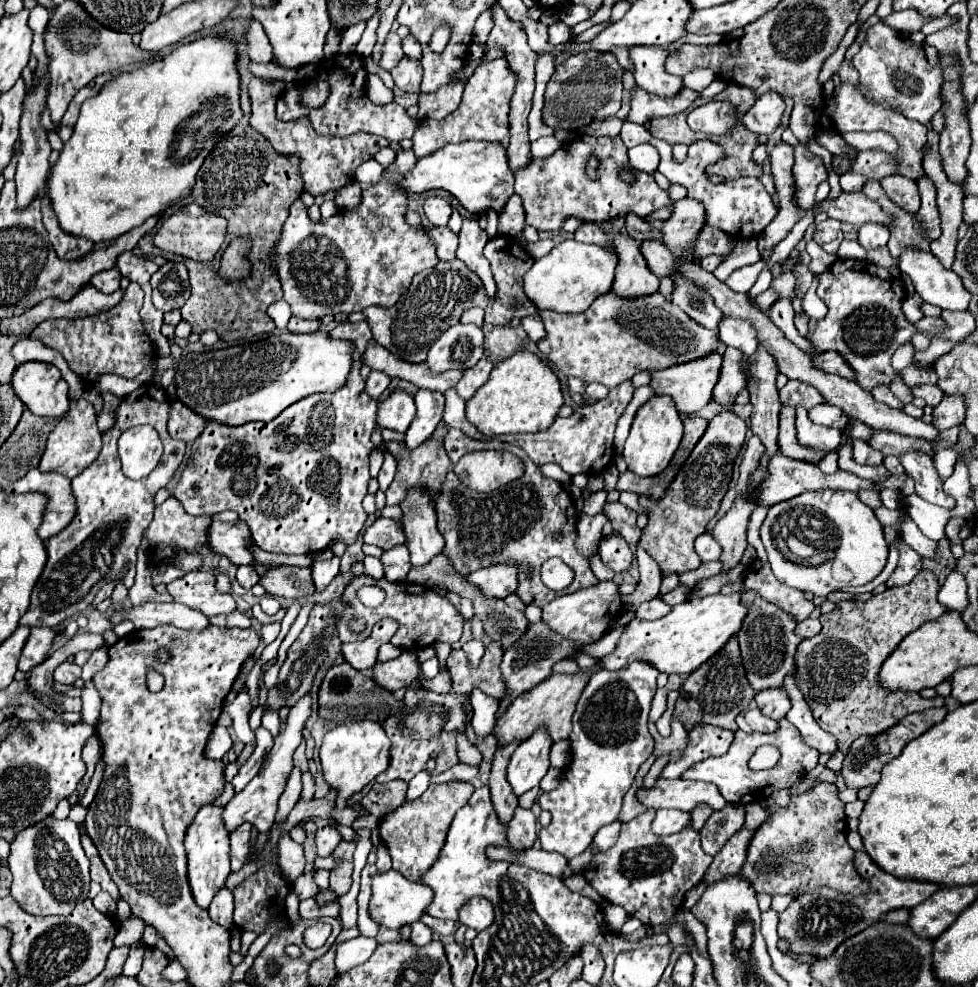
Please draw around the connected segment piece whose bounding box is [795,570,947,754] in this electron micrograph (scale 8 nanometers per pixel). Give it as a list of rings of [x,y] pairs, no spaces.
[[[923,570],[911,584],[887,588],[865,602],[837,602],[837,608],[831,614],[821,614],[819,620],[823,628],[819,636],[805,638],[799,644],[795,656],[797,688],[811,706],[817,724],[837,738],[837,746],[843,754],[847,754],[847,748],[859,736],[885,732],[907,714],[945,706],[943,696],[927,700],[917,692],[887,692],[887,688],[879,688],[879,668],[899,646],[899,640],[927,620],[937,620],[943,612],[947,612],[947,608],[937,602],[937,592],[937,576]]]

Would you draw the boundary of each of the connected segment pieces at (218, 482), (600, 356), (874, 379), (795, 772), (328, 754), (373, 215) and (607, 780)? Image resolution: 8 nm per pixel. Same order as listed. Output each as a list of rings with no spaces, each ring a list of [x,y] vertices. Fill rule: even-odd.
[[[343,322],[331,330],[331,336],[351,340],[357,348],[353,354],[353,372],[349,374],[347,384],[333,394],[325,392],[307,396],[297,404],[291,404],[287,412],[281,412],[267,424],[241,424],[239,428],[231,428],[227,424],[209,422],[203,434],[193,442],[187,468],[183,470],[173,494],[187,514],[213,516],[223,510],[235,510],[239,518],[249,524],[255,544],[261,550],[277,554],[321,552],[335,538],[341,538],[347,544],[355,542],[367,518],[361,500],[367,494],[369,452],[373,448],[369,436],[375,430],[377,412],[377,400],[365,392],[359,368],[367,342],[373,336],[365,322]]]
[[[611,292],[599,296],[585,312],[581,314],[559,314],[559,312],[539,312],[547,336],[537,342],[541,354],[553,362],[565,376],[581,378],[585,384],[599,382],[607,388],[615,388],[627,378],[633,378],[639,370],[661,370],[681,362],[695,360],[717,350],[717,336],[693,322],[681,308],[667,302],[659,292],[641,298],[619,298]]]
[[[839,260],[821,274],[817,296],[827,304],[829,312],[817,322],[817,330],[809,336],[813,348],[819,352],[839,352],[855,370],[855,382],[865,390],[871,390],[877,384],[889,384],[897,374],[889,360],[897,346],[909,342],[915,332],[915,326],[909,324],[901,312],[901,302],[905,300],[901,280],[891,278],[885,268],[869,262],[847,264]]]
[[[783,718],[779,722],[779,730],[771,732],[771,734],[757,734],[757,732],[745,734],[743,730],[737,730],[735,732],[735,740],[733,740],[733,744],[731,744],[727,754],[715,756],[715,758],[707,758],[707,760],[691,766],[683,774],[683,778],[687,778],[687,780],[703,780],[703,782],[715,784],[719,788],[719,792],[723,794],[723,798],[727,802],[731,802],[731,804],[763,802],[763,800],[767,800],[773,794],[773,790],[791,788],[793,782],[803,778],[807,772],[811,772],[819,764],[819,755],[817,750],[813,750],[813,748],[803,744],[799,730],[787,718]],[[761,744],[771,744],[771,746],[779,748],[781,758],[779,758],[779,762],[771,770],[759,770],[759,772],[755,772],[755,770],[751,770],[747,766],[747,762],[749,762],[749,758],[753,756],[753,752]]]
[[[363,718],[363,720],[351,720],[345,724],[337,724],[333,730],[329,730],[323,738],[319,758],[323,766],[323,776],[329,786],[339,790],[337,796],[337,810],[343,810],[347,806],[347,800],[359,792],[365,784],[373,782],[377,774],[387,770],[391,744],[383,730],[383,726],[375,720]]]
[[[379,182],[363,190],[363,200],[355,210],[339,210],[329,220],[313,222],[307,214],[307,206],[295,200],[289,210],[289,218],[283,224],[277,268],[283,286],[283,298],[291,306],[297,318],[323,318],[335,316],[339,312],[351,314],[363,310],[371,304],[393,306],[401,294],[409,288],[411,278],[425,268],[433,268],[439,258],[435,254],[435,244],[425,236],[425,228],[409,226],[403,218],[407,210],[407,196],[393,186],[393,182]]]
[[[635,662],[635,664],[629,664],[627,668],[621,668],[615,672],[601,670],[591,676],[589,684],[585,686],[585,690],[577,702],[577,710],[573,716],[573,732],[571,732],[573,744],[571,744],[569,772],[565,774],[567,778],[561,780],[561,786],[557,790],[551,790],[551,792],[545,792],[539,796],[541,808],[549,810],[553,816],[551,824],[547,828],[541,828],[541,832],[539,832],[539,842],[541,842],[543,850],[559,852],[567,860],[571,860],[573,856],[581,854],[591,844],[595,832],[601,826],[611,824],[619,818],[619,812],[623,806],[623,796],[631,788],[639,766],[653,752],[655,742],[647,728],[647,714],[651,708],[653,694],[657,690],[657,682],[655,682],[657,676],[659,676],[659,670],[651,668],[651,664],[647,664],[647,662]]]

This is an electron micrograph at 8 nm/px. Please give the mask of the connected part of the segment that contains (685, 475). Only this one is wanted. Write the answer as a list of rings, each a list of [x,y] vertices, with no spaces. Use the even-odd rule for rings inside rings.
[[[727,346],[723,354],[721,376],[717,386],[713,388],[713,398],[723,406],[723,410],[709,420],[705,434],[699,438],[691,456],[679,468],[665,496],[659,500],[651,500],[649,496],[639,496],[639,504],[645,508],[649,516],[639,546],[659,564],[663,574],[671,574],[671,572],[683,574],[699,568],[701,560],[693,550],[693,542],[699,534],[705,532],[709,520],[715,518],[721,500],[729,488],[733,462],[741,452],[745,440],[745,420],[731,410],[737,394],[745,388],[745,376],[741,374],[739,364],[741,364],[741,352],[737,348]]]

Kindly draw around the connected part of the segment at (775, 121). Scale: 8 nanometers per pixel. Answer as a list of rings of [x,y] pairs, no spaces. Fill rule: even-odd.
[[[765,92],[765,96],[759,96],[755,104],[741,116],[741,124],[755,134],[773,134],[783,118],[785,112],[785,100],[779,96],[779,92]]]

